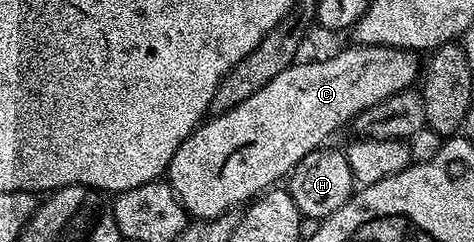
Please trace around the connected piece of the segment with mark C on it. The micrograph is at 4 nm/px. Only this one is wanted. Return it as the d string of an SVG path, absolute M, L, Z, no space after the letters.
M350 44L347 50L319 62L295 61L280 76L268 80L260 92L248 96L244 104L207 117L198 125L172 156L169 186L191 219L231 213L281 183L278 181L308 152L329 143L330 134L341 126L349 127L357 114L396 92L411 89L420 78L418 58L417 53L391 46Z

